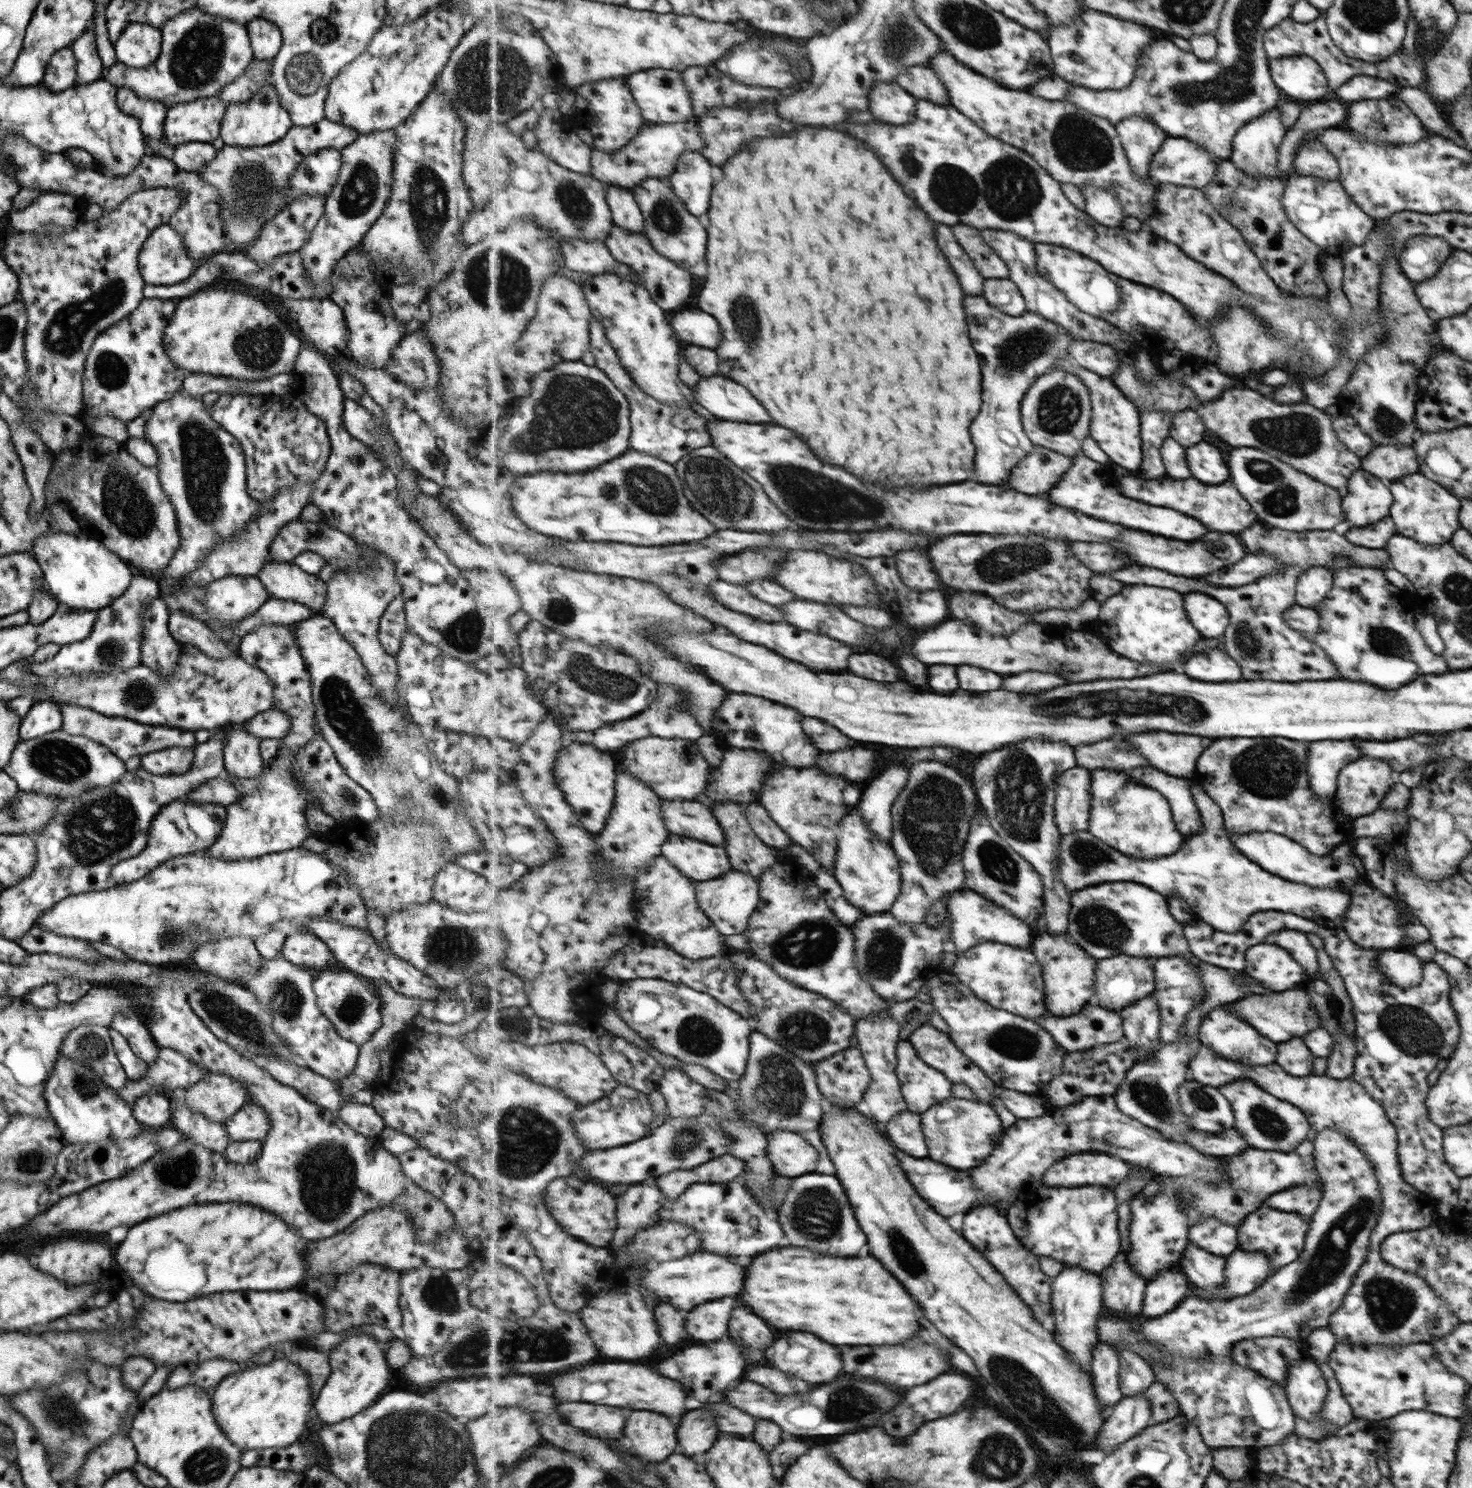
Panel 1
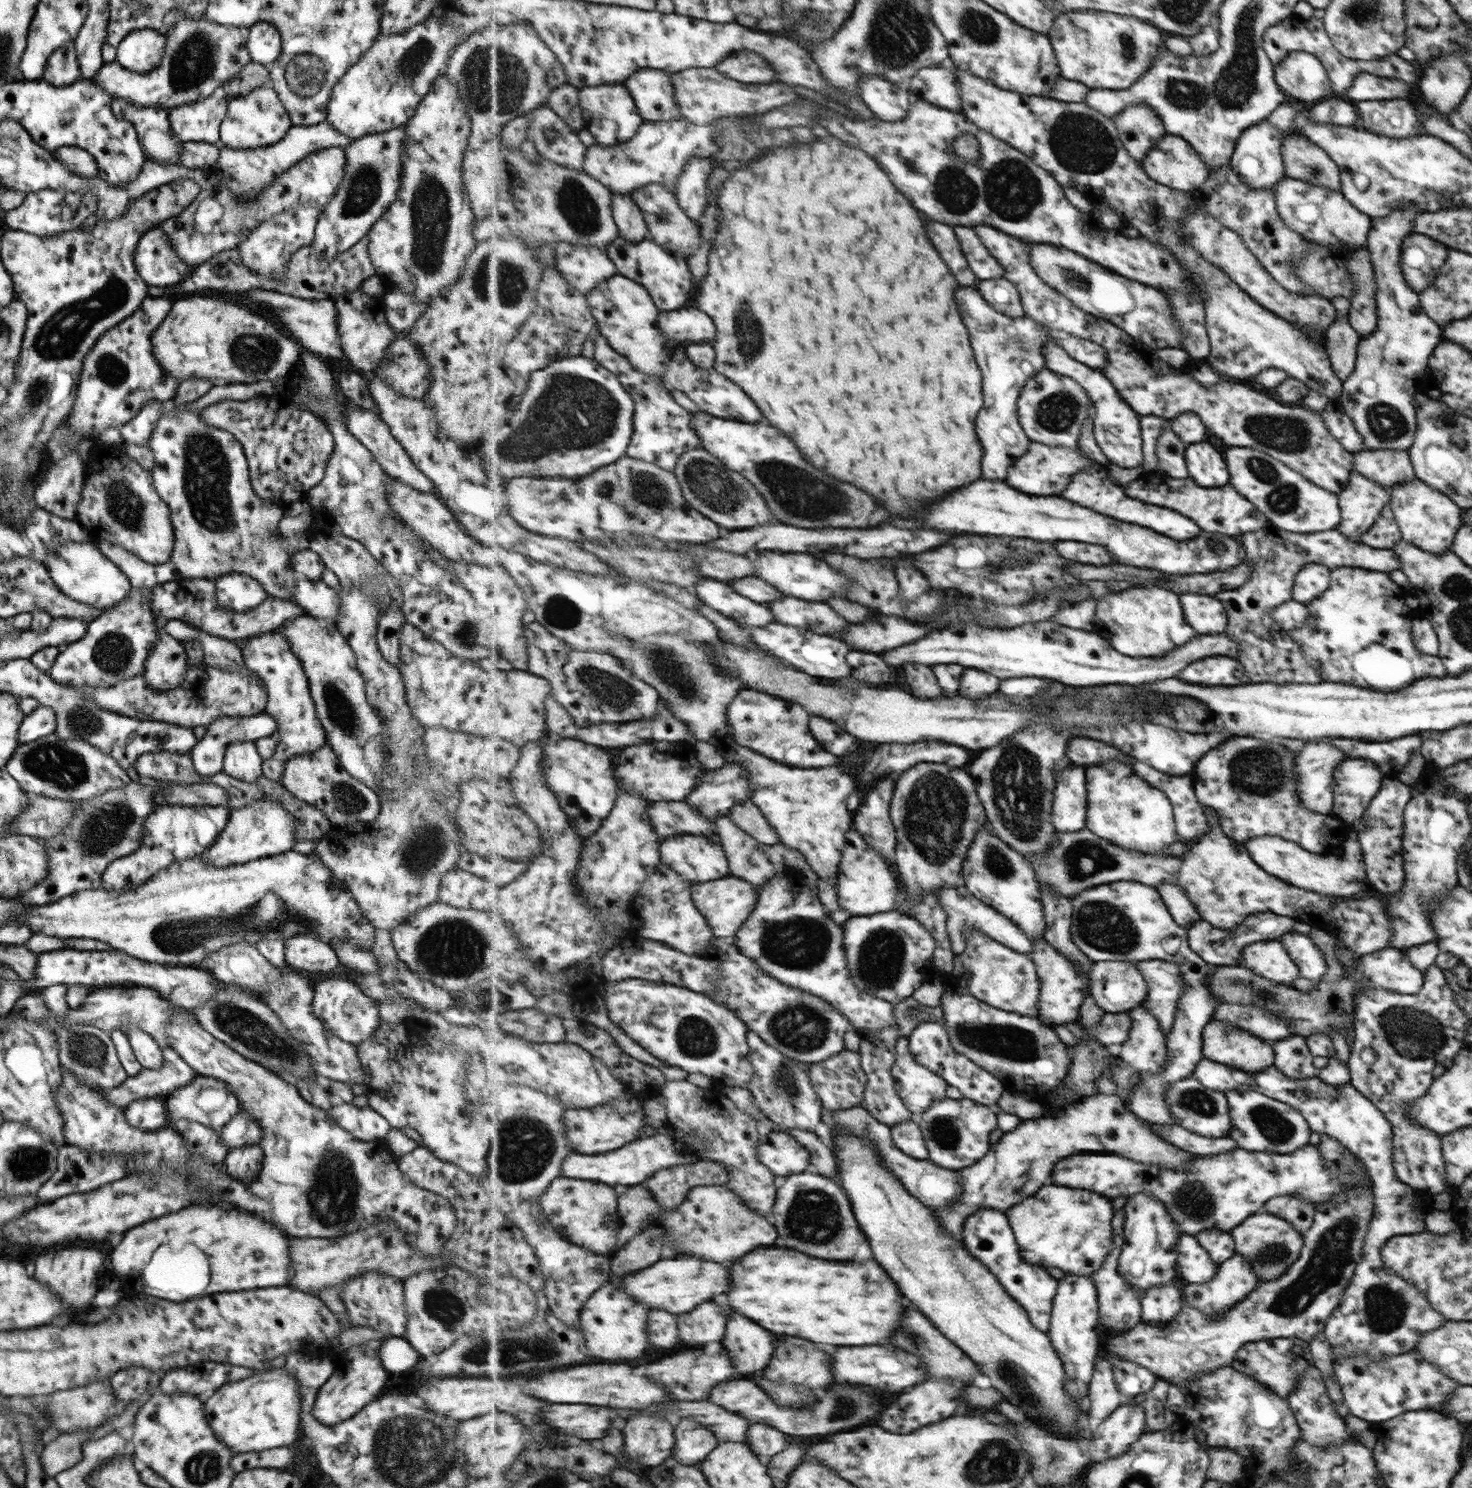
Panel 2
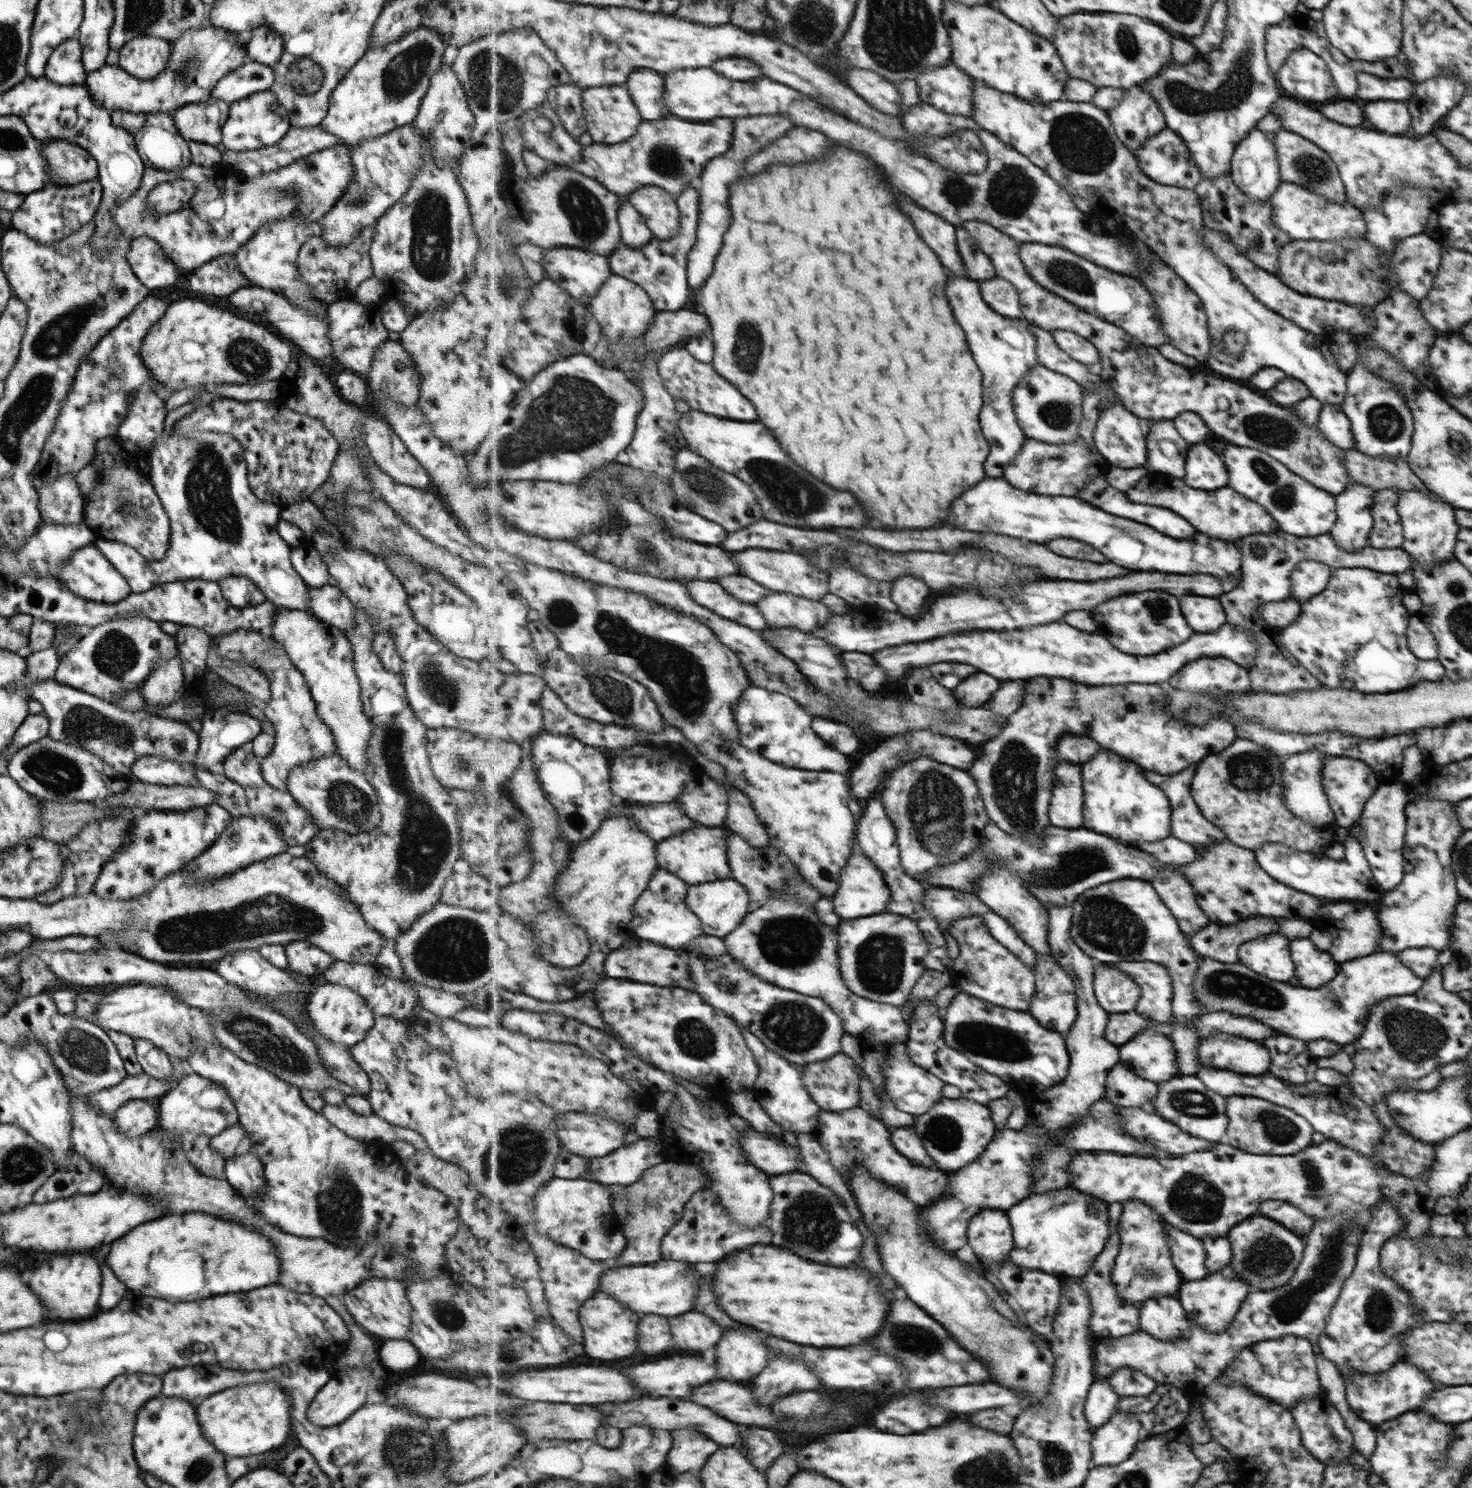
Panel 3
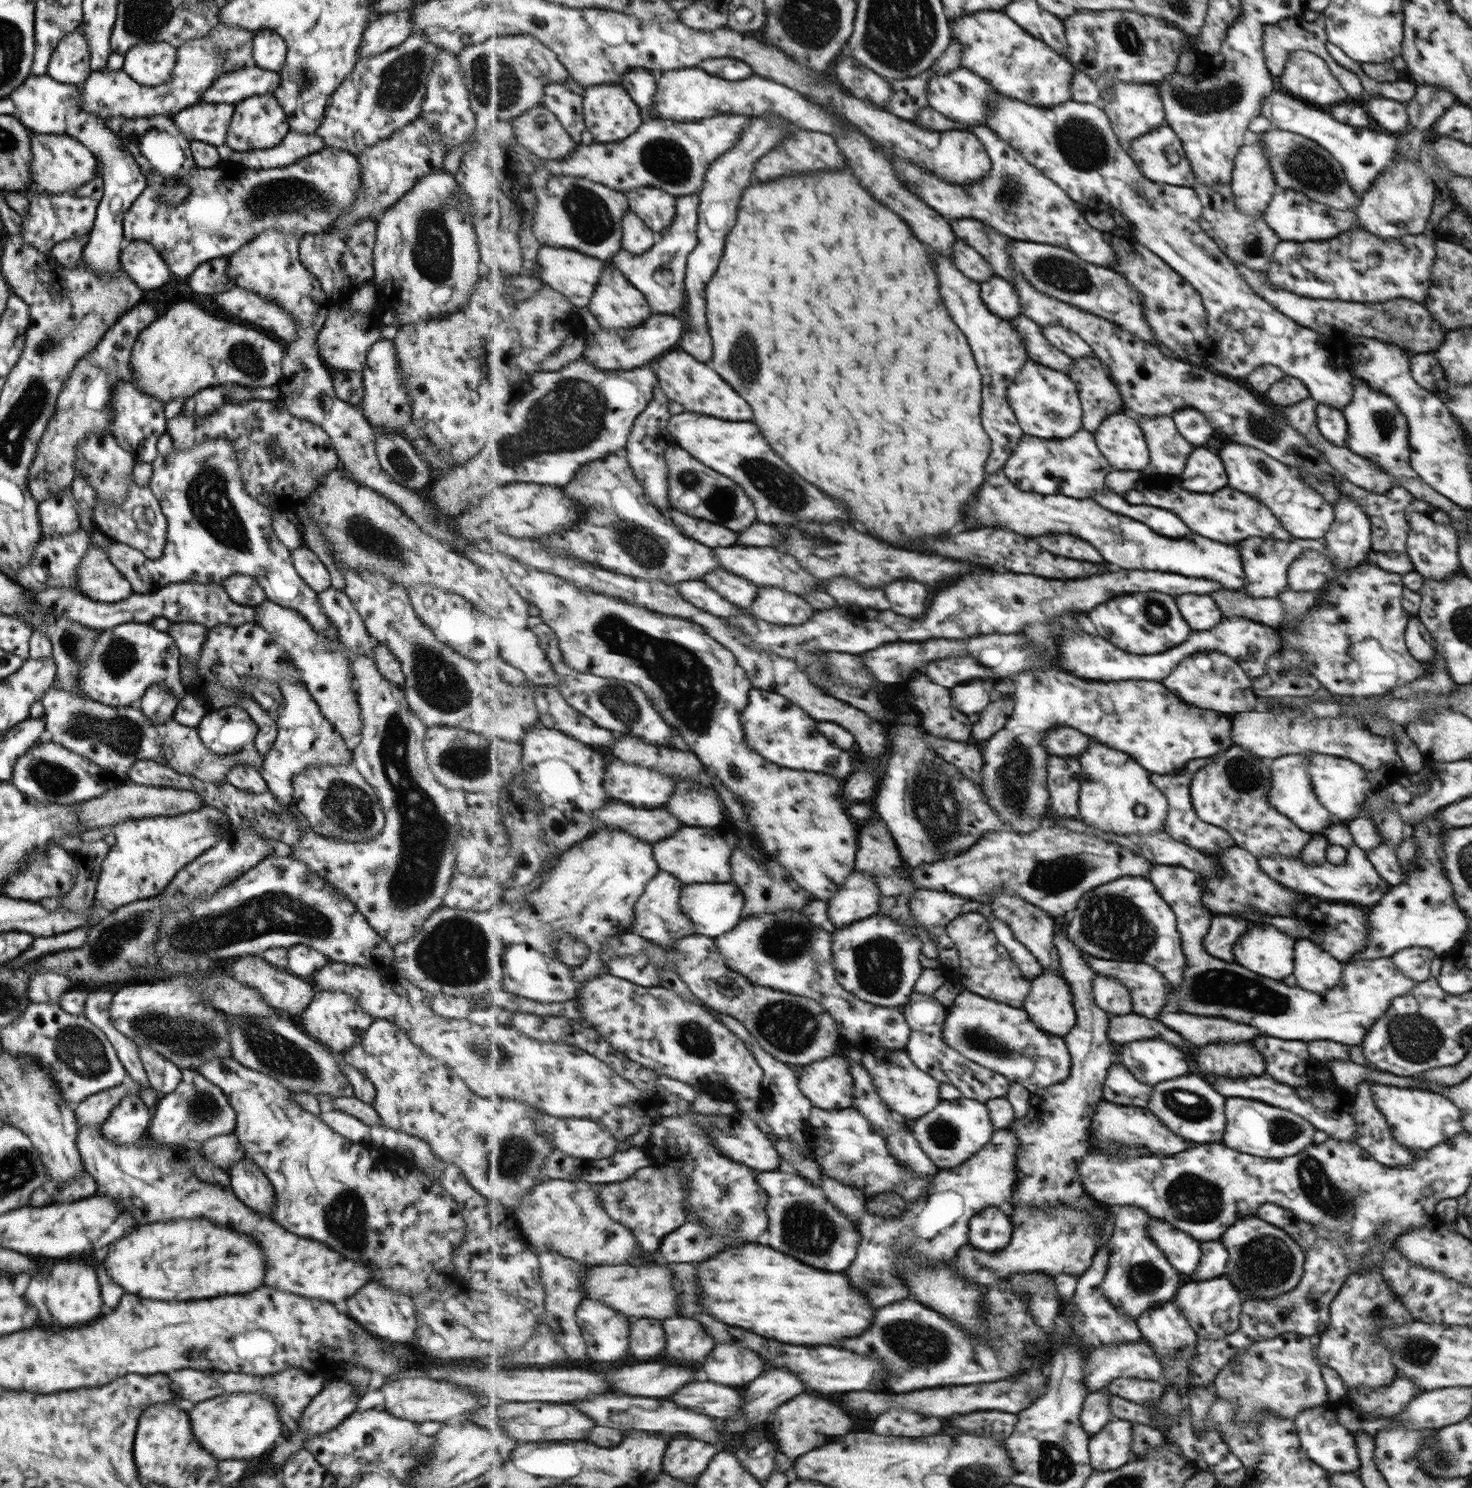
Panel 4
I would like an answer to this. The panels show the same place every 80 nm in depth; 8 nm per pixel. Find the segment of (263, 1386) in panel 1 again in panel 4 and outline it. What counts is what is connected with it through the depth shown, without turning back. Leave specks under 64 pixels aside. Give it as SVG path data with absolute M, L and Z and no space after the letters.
M221 1394L211 1400L197 1402L189 1410L189 1422L193 1438L217 1460L255 1458L257 1461L259 1454L265 1454L283 1432L283 1423L277 1418L275 1406L259 1394Z

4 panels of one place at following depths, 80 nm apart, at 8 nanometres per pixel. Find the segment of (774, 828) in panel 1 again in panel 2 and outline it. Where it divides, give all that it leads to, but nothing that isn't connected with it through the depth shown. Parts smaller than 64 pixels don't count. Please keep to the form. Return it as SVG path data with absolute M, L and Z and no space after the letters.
M751 799L736 802L736 805L730 809L730 817L739 828L742 828L761 844L781 843L779 835L768 823L763 811Z

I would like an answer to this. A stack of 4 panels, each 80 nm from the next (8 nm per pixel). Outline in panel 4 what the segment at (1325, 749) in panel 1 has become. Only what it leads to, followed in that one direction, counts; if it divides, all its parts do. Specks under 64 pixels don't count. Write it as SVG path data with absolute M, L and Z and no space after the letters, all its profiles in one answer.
M1290 754L1269 761L1270 785L1268 788L1268 804L1279 814L1284 814L1291 822L1296 823L1303 831L1320 834L1328 822L1333 819L1316 799L1312 791L1311 778L1308 778L1306 770L1306 758L1304 755Z

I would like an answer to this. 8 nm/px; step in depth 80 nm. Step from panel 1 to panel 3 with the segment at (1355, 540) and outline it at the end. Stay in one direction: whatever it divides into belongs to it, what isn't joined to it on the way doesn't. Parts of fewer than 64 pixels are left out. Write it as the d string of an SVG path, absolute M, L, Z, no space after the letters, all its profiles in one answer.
M1393 487L1374 493L1370 506L1374 521L1367 546L1377 549L1400 548L1404 543L1403 524L1398 513L1400 490Z

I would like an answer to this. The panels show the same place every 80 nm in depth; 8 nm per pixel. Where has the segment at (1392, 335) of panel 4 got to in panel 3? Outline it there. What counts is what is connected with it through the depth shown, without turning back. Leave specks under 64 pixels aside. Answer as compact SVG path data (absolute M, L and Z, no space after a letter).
M1202 225L1201 232L1203 233L1205 244L1213 251L1216 258L1221 263L1224 263L1225 266L1228 266L1228 269L1232 271L1232 275L1235 278L1240 279L1240 282L1244 283L1244 286L1253 294L1253 296L1264 303L1269 310L1276 311L1277 314L1282 315L1285 319L1289 319L1292 323L1296 323L1296 325L1301 329L1309 331L1313 334L1330 334L1331 330L1344 329L1351 331L1351 333L1355 336L1360 335L1365 338L1365 336L1376 328L1376 318L1372 312L1373 306L1371 306L1371 314L1368 317L1364 317L1362 315L1362 310L1356 305L1342 303L1339 301L1328 301L1323 300L1322 298L1299 294L1298 292L1291 290L1288 286L1285 286L1277 276L1272 275L1265 270L1261 270L1258 266L1255 266L1244 254L1241 254L1234 247L1234 244L1232 244L1228 238L1223 238L1220 232L1211 230L1204 225Z

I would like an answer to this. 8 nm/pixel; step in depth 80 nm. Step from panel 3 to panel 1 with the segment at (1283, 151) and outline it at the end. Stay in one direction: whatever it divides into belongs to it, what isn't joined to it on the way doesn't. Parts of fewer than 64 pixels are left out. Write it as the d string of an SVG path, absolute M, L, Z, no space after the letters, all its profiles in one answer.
M1304 140L1297 148L1292 173L1315 176L1323 180L1336 180L1340 174L1339 162L1321 142Z

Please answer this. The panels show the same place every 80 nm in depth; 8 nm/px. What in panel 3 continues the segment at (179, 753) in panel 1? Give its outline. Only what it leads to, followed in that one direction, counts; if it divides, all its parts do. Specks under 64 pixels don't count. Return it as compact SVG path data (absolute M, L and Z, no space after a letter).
M159 756L138 758L130 766L130 771L137 780L150 785L200 786L195 777L195 768Z

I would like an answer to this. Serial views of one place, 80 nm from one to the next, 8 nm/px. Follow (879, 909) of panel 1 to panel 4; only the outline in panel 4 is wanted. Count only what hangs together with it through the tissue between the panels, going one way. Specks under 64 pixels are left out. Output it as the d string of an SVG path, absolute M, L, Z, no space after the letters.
M858 870L852 871L847 883L831 898L829 917L837 929L845 929L853 923L879 914L881 891L873 877Z

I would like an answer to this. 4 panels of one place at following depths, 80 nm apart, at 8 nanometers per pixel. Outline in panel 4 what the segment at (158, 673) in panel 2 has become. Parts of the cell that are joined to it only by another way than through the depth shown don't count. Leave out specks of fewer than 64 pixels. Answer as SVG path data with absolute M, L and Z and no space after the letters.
M155 683L147 687L136 704L143 716L151 722L167 722L173 719L173 710L179 700L170 690L165 689L165 685Z

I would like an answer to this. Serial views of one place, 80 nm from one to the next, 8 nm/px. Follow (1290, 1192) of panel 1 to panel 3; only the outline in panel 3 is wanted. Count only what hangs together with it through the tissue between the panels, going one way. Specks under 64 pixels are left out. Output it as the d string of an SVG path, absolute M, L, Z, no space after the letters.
M1286 1200L1264 1201L1259 1206L1258 1214L1279 1222L1281 1226L1287 1227L1293 1234L1299 1235L1302 1240L1312 1231L1314 1225L1314 1220L1310 1216Z

